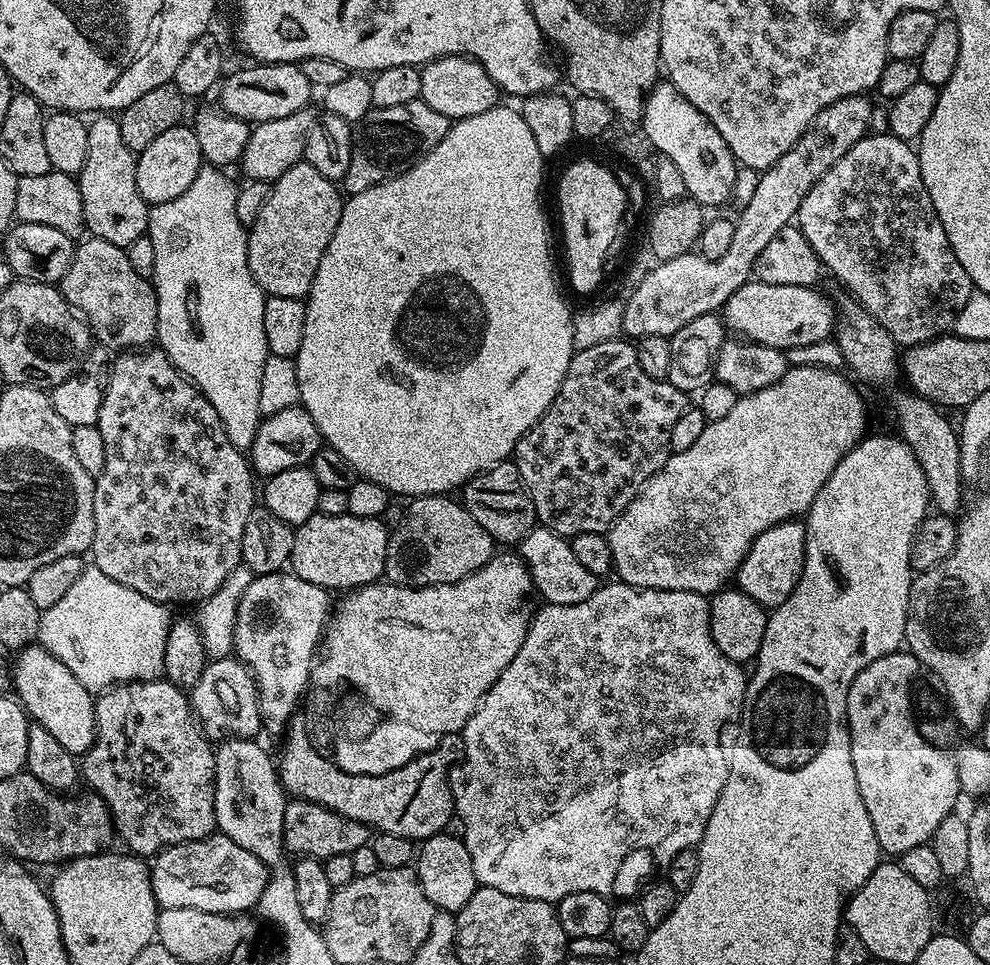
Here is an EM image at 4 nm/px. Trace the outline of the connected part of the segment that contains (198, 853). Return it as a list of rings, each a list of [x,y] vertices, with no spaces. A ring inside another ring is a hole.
[[[213,834],[201,840],[187,840],[156,853],[150,864],[154,898],[161,908],[186,906],[225,914],[244,914],[255,909],[270,875],[250,850],[242,850],[226,834]]]

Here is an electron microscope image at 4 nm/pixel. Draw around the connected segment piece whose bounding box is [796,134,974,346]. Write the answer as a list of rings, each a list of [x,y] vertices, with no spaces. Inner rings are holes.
[[[869,134],[862,137],[857,144],[850,146],[850,150],[846,150],[846,154],[842,154],[842,158],[838,158],[838,162],[834,162],[834,166],[830,166],[830,170],[826,170],[826,174],[822,174],[822,178],[818,178],[818,182],[812,187],[810,194],[806,194],[806,198],[802,198],[802,206],[796,212],[796,220],[802,234],[806,234],[806,242],[810,242],[810,246],[814,246],[821,265],[827,271],[829,268],[849,288],[845,289],[850,293],[852,299],[858,301],[887,330],[897,346],[924,344],[927,340],[934,340],[937,336],[945,335],[955,325],[958,310],[962,310],[962,306],[966,306],[966,298],[970,298],[970,294],[974,291],[970,274],[966,274],[966,270],[962,270],[962,262],[958,262],[958,258],[954,258],[954,250],[946,238],[946,230],[942,230],[942,222],[938,222],[934,202],[930,202],[930,194],[922,182],[920,157],[917,149],[909,141],[899,140],[898,137],[891,134]]]

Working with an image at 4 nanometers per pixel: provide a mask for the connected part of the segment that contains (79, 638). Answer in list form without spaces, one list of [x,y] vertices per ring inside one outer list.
[[[88,566],[78,578],[78,582],[74,582],[74,586],[70,586],[70,591],[62,597],[62,602],[43,609],[38,640],[49,652],[53,652],[58,660],[100,660],[99,687],[110,688],[113,684],[141,679],[147,673],[144,671],[151,666],[152,660],[156,666],[163,665],[170,627],[168,612],[165,605],[138,594],[138,590],[122,586],[122,582],[114,582],[114,578],[106,578],[106,574],[102,574],[102,570],[95,566]]]

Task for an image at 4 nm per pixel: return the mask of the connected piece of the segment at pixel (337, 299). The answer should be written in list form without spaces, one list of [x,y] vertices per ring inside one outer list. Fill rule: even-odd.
[[[497,106],[486,110],[482,114],[468,116],[464,120],[455,121],[449,127],[446,138],[430,150],[422,159],[412,167],[409,172],[404,172],[398,178],[390,178],[378,186],[370,186],[370,190],[362,190],[362,194],[348,196],[344,200],[342,218],[338,218],[338,230],[334,230],[334,238],[330,238],[330,246],[326,246],[326,254],[322,254],[322,262],[318,262],[318,274],[314,274],[314,282],[306,297],[306,331],[302,333],[302,346],[294,357],[296,373],[298,374],[298,394],[300,395],[299,407],[305,408],[314,418],[314,426],[318,426],[323,443],[329,448],[338,450],[346,462],[356,471],[357,477],[378,482],[393,497],[408,496],[439,496],[452,494],[463,489],[468,481],[474,479],[480,472],[485,472],[495,464],[503,464],[516,451],[516,444],[526,435],[533,426],[546,414],[546,410],[554,402],[562,382],[566,378],[566,370],[572,361],[574,351],[572,338],[573,309],[568,309],[560,288],[556,285],[556,272],[552,269],[552,248],[548,245],[548,220],[544,217],[544,204],[540,201],[540,187],[544,184],[544,164],[546,158],[538,150],[538,142],[534,142],[534,134],[530,134],[530,126],[526,126],[524,117],[515,107],[503,108]]]

